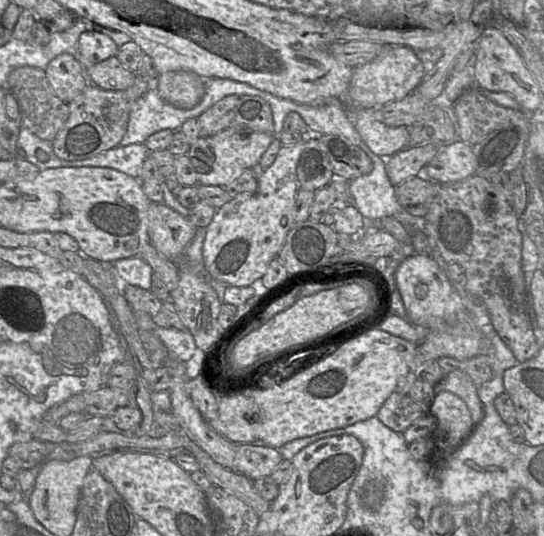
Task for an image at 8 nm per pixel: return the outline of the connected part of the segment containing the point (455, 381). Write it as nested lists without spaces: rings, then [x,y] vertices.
[[[452,371],[446,374],[436,384],[436,394],[439,391],[448,391],[462,399],[468,407],[473,427],[483,418],[483,405],[478,396],[478,389],[471,378],[462,371]]]

